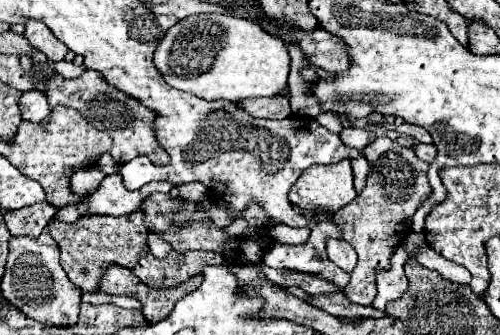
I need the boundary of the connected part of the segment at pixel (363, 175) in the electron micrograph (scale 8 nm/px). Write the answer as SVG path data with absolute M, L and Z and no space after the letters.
M361 155L361 157L353 159L351 165L353 165L353 175L355 175L355 191L361 193L363 187L365 187L367 175L369 175L369 163L367 163L367 159Z

